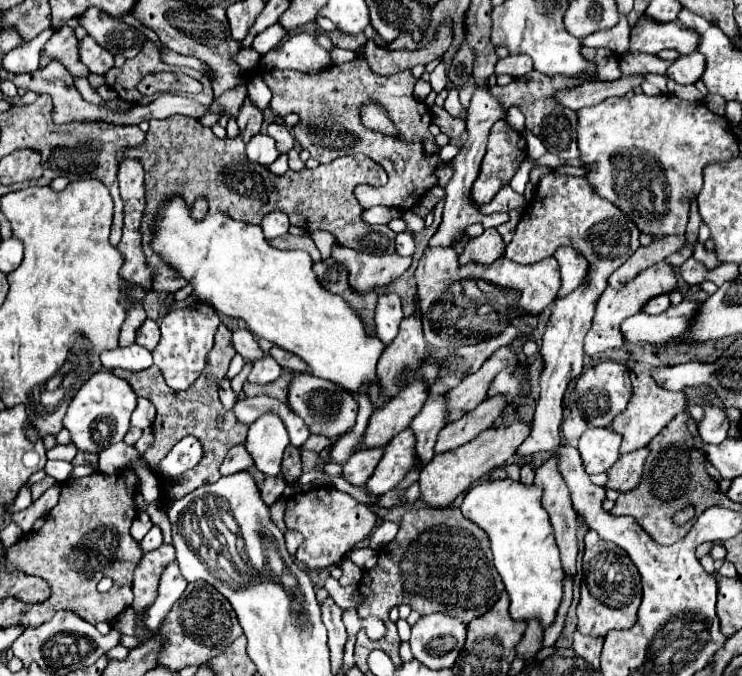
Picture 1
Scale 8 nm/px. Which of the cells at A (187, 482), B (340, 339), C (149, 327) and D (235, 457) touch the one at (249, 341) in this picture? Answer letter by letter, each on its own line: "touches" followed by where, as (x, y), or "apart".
A: touches (232, 341)
B: touches (251, 332)
C: apart
D: apart

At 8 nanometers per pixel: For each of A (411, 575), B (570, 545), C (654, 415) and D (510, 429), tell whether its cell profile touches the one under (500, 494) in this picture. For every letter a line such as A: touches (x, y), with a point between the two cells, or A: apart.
A: touches (490, 545)
B: touches (551, 526)
C: apart
D: touches (476, 483)

